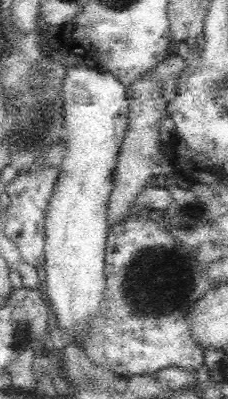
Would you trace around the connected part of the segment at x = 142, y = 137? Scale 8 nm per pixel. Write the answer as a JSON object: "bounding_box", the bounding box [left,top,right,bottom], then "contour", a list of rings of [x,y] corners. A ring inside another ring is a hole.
{"bounding_box":[107,72,177,225],"contour":[[[146,72],[143,76],[128,87],[130,113],[128,117],[127,132],[123,146],[119,149],[115,175],[113,177],[113,189],[108,206],[107,221],[109,225],[118,219],[125,219],[132,213],[131,207],[135,197],[139,197],[143,187],[147,187],[149,179],[153,175],[171,174],[177,166],[171,167],[171,159],[165,158],[161,152],[162,140],[160,137],[160,126],[163,115],[168,107],[167,101],[163,99],[162,82],[155,73]]]}

